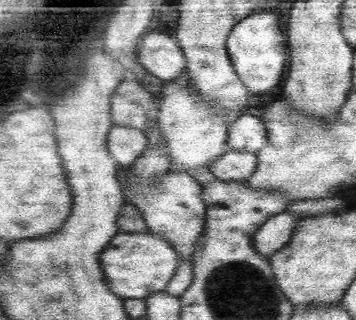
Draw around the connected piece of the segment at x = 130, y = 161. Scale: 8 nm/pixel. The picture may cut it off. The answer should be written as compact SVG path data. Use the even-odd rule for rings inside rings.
M116 125L110 129L108 149L122 169L134 167L136 159L142 157L146 147L148 147L148 137L140 129L122 127L122 125Z

